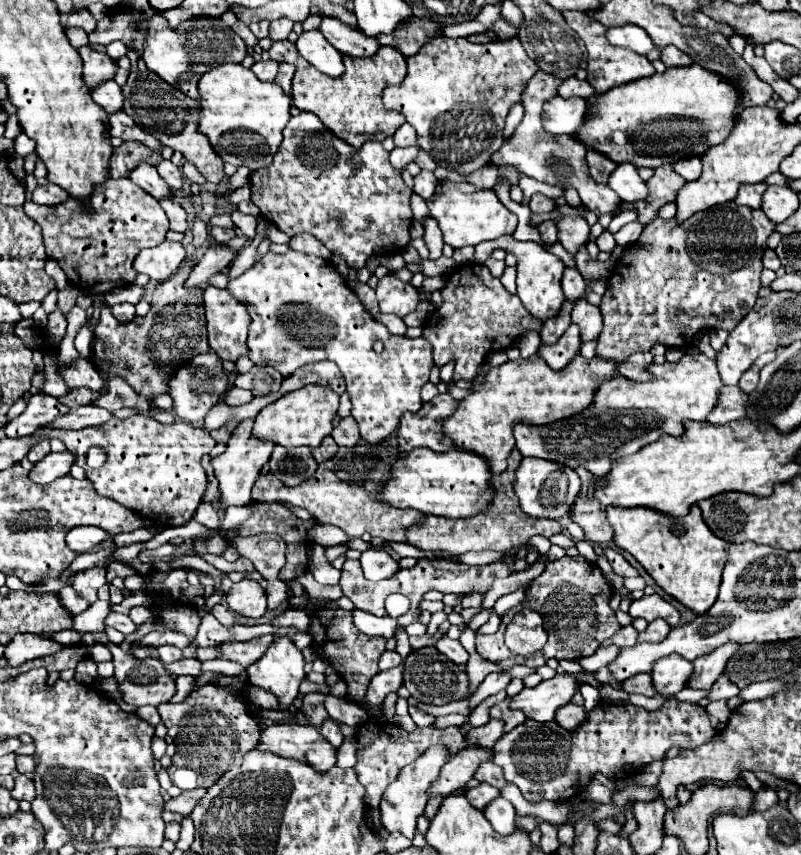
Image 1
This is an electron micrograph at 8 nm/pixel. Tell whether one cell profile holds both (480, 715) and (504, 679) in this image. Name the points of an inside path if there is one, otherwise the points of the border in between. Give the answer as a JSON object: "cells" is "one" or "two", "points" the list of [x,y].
{"cells":"two","points":[[471,712],[488,696],[497,694],[501,690],[506,690]]}

